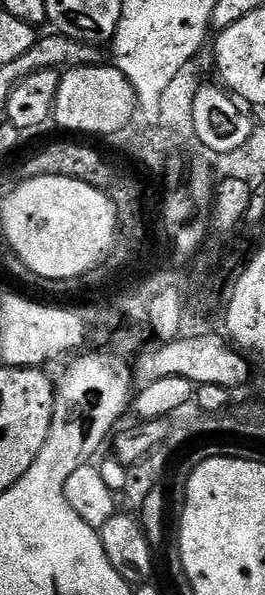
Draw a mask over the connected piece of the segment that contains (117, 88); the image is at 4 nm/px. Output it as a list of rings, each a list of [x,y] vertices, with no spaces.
[[[115,66],[71,67],[63,70],[61,76],[52,116],[55,124],[58,122],[66,131],[83,131],[86,135],[108,137],[117,136],[131,126],[138,98],[124,73]]]

